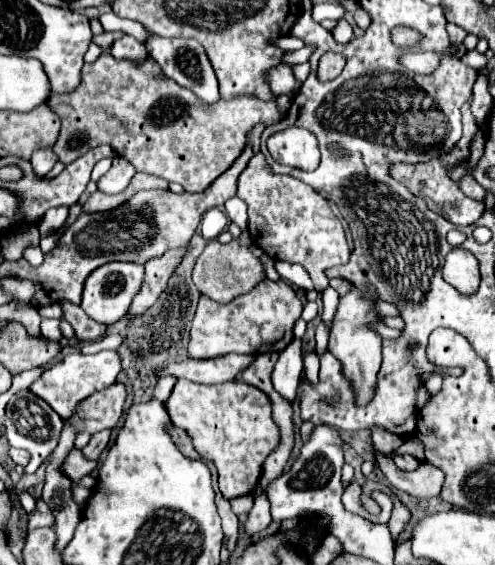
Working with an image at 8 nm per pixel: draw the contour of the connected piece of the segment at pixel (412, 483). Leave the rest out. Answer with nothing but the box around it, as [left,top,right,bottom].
[370,446,444,498]

